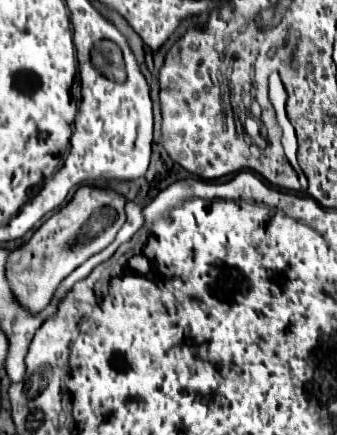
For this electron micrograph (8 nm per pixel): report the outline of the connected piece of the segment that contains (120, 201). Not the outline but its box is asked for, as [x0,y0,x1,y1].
[6,186,128,312]

